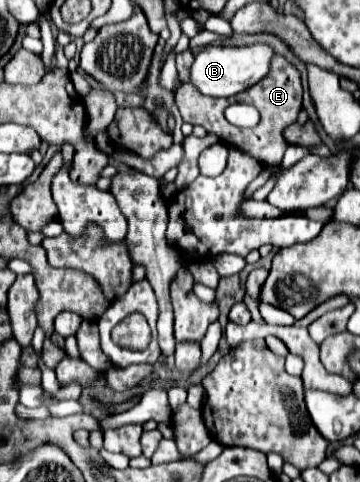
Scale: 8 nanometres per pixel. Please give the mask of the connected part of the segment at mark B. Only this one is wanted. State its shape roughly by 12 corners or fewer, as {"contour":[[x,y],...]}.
{"contour":[[206,46],[190,68],[204,96],[230,98],[268,74],[272,48]]}

